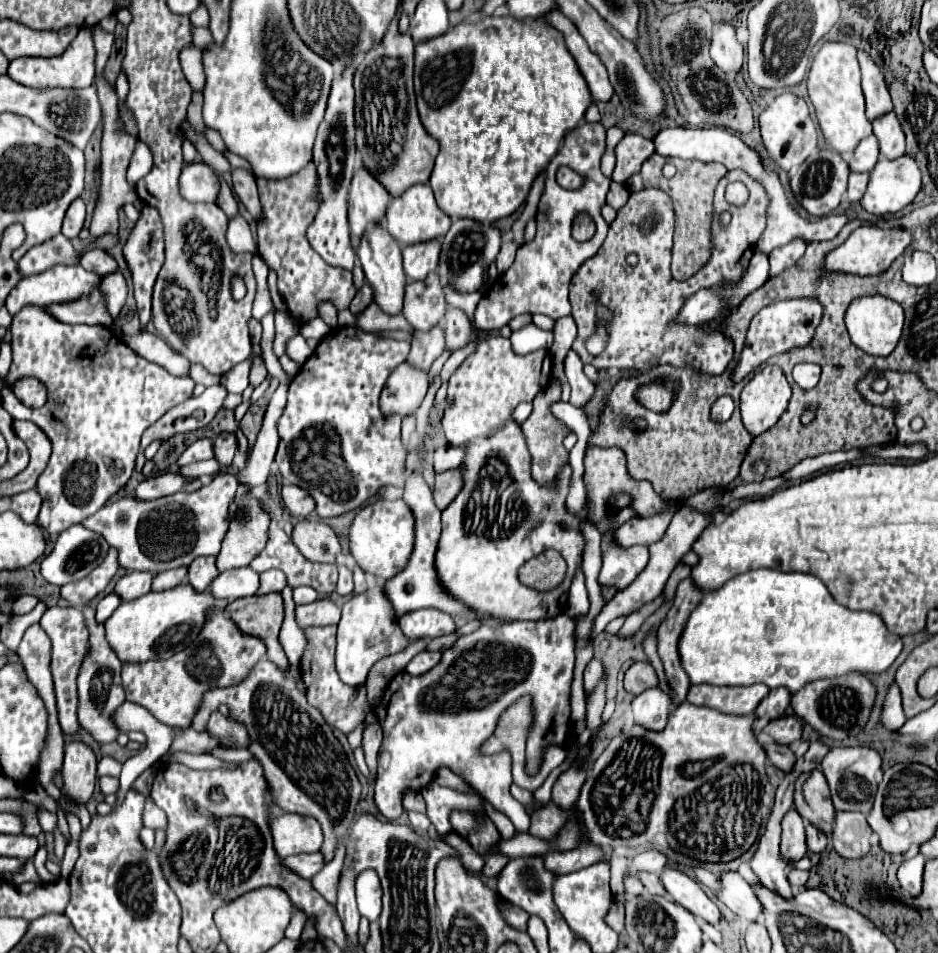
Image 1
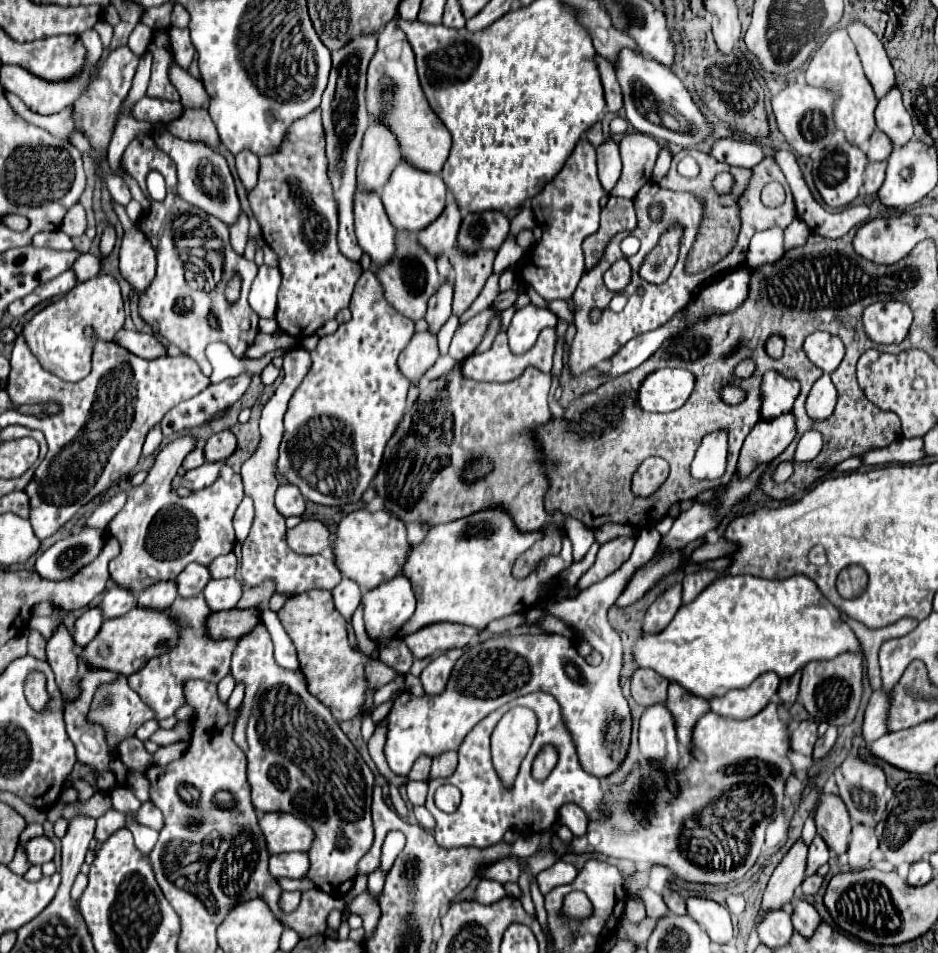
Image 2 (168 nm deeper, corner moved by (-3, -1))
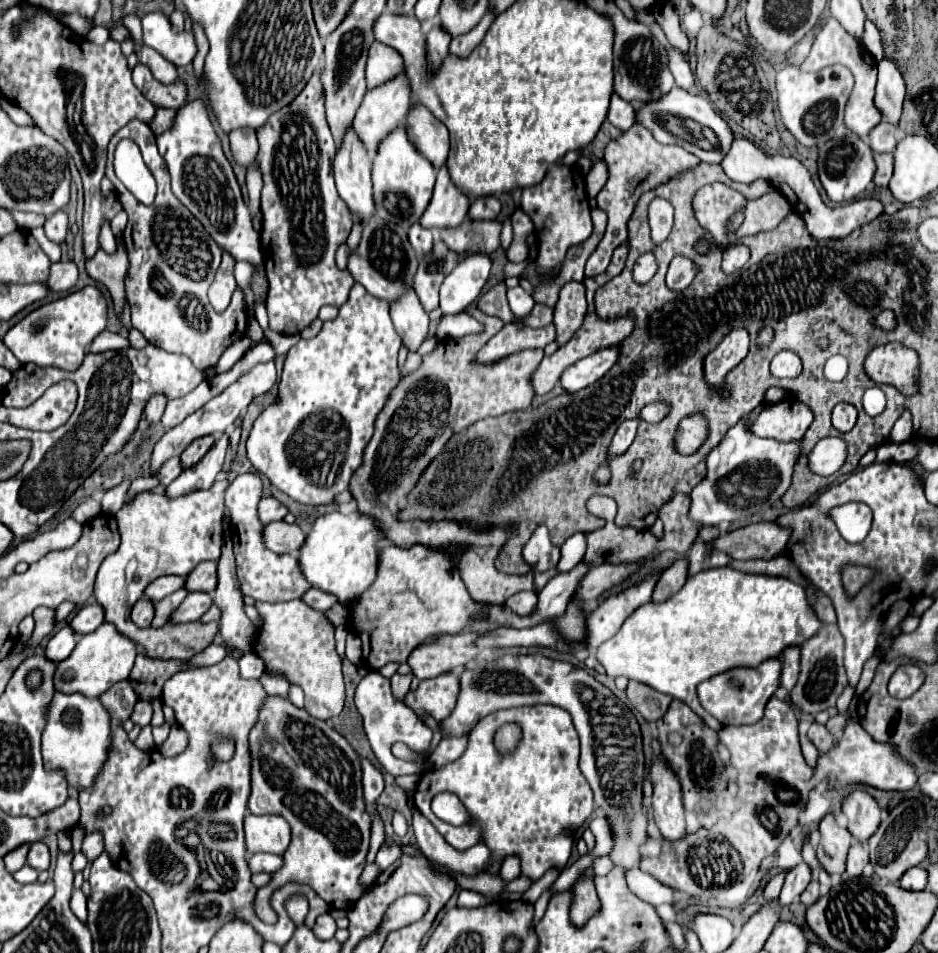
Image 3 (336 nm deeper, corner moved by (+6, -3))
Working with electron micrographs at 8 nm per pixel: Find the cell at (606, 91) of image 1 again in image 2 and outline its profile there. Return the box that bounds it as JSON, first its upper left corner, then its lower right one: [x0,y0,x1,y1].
[593,54,623,114]

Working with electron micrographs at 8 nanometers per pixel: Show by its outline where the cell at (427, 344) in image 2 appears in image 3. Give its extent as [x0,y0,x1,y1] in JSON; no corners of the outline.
[390,290,428,352]

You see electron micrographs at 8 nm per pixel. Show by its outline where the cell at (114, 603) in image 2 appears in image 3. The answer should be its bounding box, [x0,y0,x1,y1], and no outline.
[70,602,104,636]

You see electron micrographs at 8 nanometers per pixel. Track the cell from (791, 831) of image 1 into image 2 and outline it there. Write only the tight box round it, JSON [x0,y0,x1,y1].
[763,838,807,908]

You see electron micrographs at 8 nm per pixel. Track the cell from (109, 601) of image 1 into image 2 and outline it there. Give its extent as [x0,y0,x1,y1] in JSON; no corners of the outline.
[75,608,103,646]

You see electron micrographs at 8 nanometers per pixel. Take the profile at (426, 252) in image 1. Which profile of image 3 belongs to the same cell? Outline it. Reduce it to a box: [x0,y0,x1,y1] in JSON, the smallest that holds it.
[420,166,468,228]

